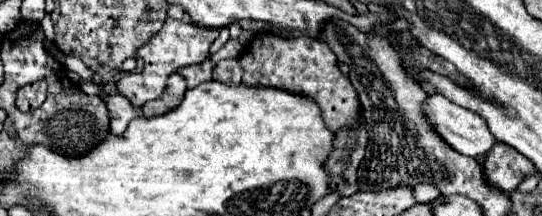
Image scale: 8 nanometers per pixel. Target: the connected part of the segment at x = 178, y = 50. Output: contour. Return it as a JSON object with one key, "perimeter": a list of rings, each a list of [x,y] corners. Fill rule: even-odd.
{"perimeter":[[[165,19],[163,29],[153,37],[153,41],[145,43],[143,47],[137,49],[137,57],[143,61],[141,71],[131,71],[117,79],[117,91],[127,97],[133,105],[141,107],[151,99],[159,99],[167,87],[169,75],[173,75],[179,67],[185,65],[195,65],[203,63],[209,57],[209,47],[211,43],[219,37],[219,29],[203,29],[187,21],[175,21],[175,19]]]}

